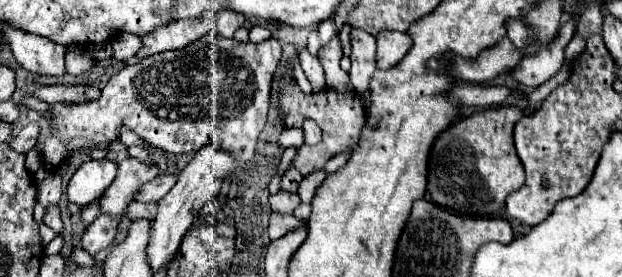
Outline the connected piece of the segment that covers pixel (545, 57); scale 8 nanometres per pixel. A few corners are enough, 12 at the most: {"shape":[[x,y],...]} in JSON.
{"shape":[[575,22],[539,54],[523,58],[511,78],[537,88],[553,78],[565,62]]}

